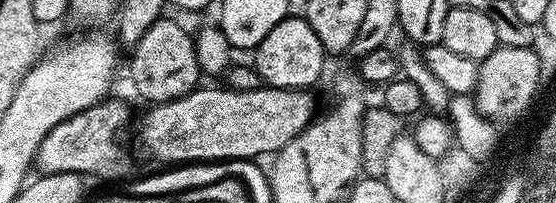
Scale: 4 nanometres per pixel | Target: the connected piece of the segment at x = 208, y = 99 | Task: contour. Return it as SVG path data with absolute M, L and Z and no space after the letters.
M198 86L193 92L187 92L185 96L177 100L168 100L165 104L152 104L151 107L149 107L149 112L141 118L140 144L154 159L161 160L161 162L164 163L161 165L176 166L181 162L227 162L229 160L247 160L249 158L267 157L269 154L276 154L292 139L298 138L298 136L306 130L308 124L313 121L318 112L316 100L311 96L313 93L302 88L270 88L261 86L258 89L240 92L236 88L227 86L220 86L220 88L204 87L205 86Z

